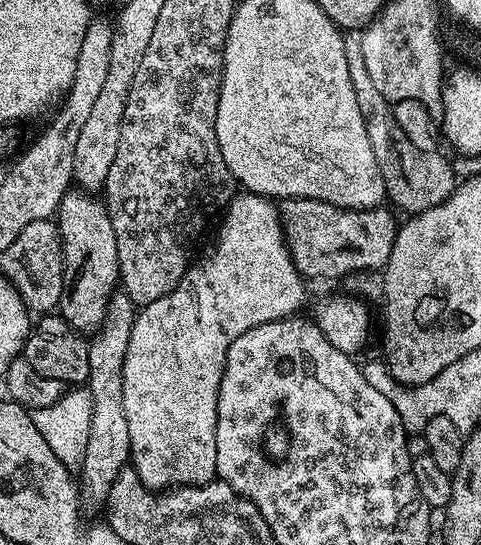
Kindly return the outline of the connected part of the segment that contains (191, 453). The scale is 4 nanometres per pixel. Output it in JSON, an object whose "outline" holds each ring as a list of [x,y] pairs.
{"outline":[[[243,190],[231,199],[223,218],[223,225],[219,228],[219,237],[215,240],[215,252],[209,253],[200,264],[192,263],[172,292],[157,298],[157,302],[142,305],[138,309],[133,322],[133,330],[129,334],[129,350],[125,354],[125,422],[129,422],[129,438],[131,439],[129,464],[135,469],[135,473],[139,475],[146,488],[166,490],[181,488],[189,484],[208,484],[210,480],[216,479],[217,438],[215,431],[219,417],[219,387],[229,346],[234,340],[241,338],[245,330],[253,330],[253,326],[296,315],[303,304],[303,280],[299,277],[300,269],[291,261],[291,253],[287,251],[278,207],[266,196],[257,196],[254,192]]]}

